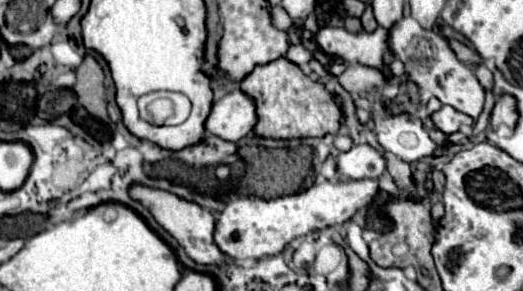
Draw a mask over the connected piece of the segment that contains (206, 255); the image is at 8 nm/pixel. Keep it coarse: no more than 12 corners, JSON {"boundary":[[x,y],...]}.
{"boundary":[[170,191],[128,193],[196,263],[224,263],[214,215]]}

